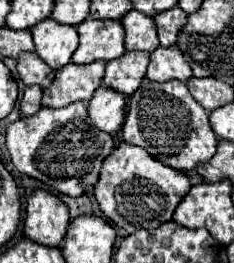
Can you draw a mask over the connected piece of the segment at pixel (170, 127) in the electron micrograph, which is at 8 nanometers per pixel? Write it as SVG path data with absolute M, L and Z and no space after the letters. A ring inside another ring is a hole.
M144 78L140 90L128 100L126 124L122 140L144 148L152 158L174 170L186 172L208 162L216 152L216 134L210 128L210 112L204 110L188 92L184 82L148 82Z

